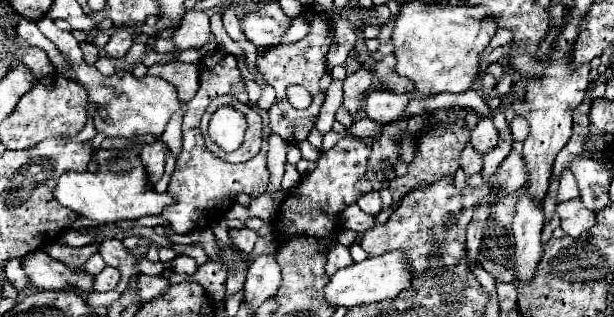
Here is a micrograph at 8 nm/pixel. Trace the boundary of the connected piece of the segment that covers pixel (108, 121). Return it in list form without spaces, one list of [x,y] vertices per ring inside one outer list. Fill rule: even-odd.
[[[40,18],[38,22],[40,32],[50,38],[72,62],[72,70],[76,72],[76,78],[84,88],[88,90],[88,114],[94,118],[94,126],[98,132],[104,132],[110,138],[122,136],[122,138],[138,138],[138,136],[154,136],[160,138],[162,132],[166,130],[166,124],[170,122],[172,114],[180,110],[182,102],[178,100],[176,88],[156,76],[146,76],[146,78],[134,78],[130,72],[116,72],[114,76],[102,76],[94,66],[86,64],[82,58],[82,50],[78,46],[78,40],[66,32],[60,30],[52,18]]]

